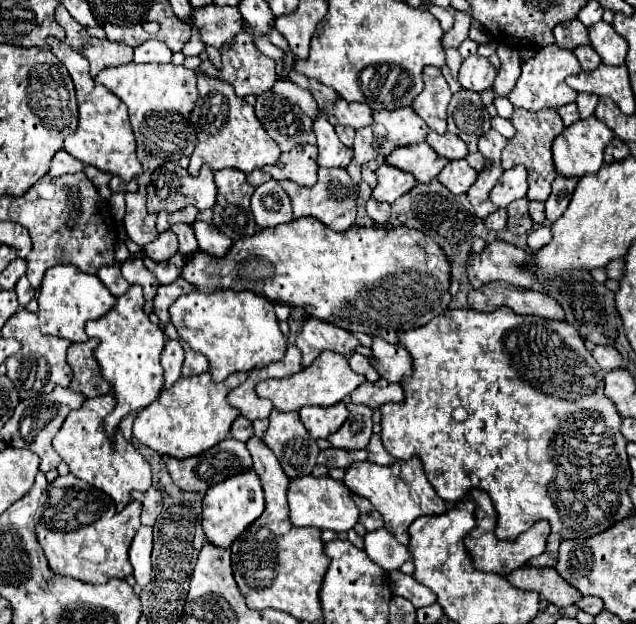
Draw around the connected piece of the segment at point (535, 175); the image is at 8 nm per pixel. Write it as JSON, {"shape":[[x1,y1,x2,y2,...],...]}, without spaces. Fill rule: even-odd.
{"shape":[[515,109,511,123,515,127,515,137,507,141,501,157,503,167,511,165,523,165,529,173,529,191,527,199,529,201,545,201,551,193,551,181,557,177,557,169,553,163,551,155,551,145,553,139,563,131,563,121,555,109,541,109,541,111,525,111,525,109]]}

